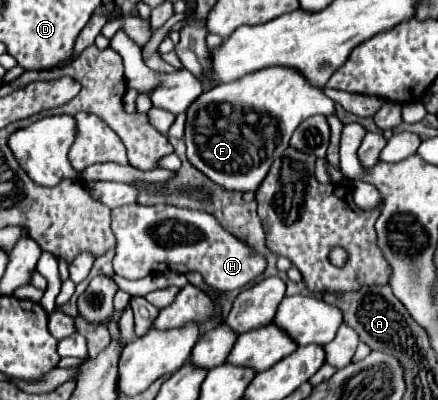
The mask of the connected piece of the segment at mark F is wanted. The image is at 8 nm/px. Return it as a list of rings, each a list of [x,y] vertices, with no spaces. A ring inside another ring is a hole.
[[[263,68],[249,76],[243,76],[227,86],[213,86],[203,92],[189,108],[187,108],[187,124],[185,124],[185,144],[189,162],[207,174],[213,182],[239,192],[255,192],[257,186],[269,172],[271,162],[283,154],[289,146],[289,138],[293,130],[315,114],[335,114],[335,102],[327,98],[319,88],[311,86],[297,70],[291,68]]]

